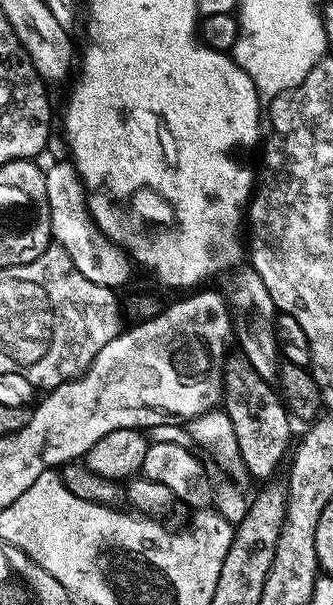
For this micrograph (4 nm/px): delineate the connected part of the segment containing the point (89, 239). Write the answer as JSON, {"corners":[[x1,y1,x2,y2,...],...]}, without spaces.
{"corners":[[72,162,57,163,45,171,45,184,49,198,49,212,53,222,53,239,75,261,75,269,87,277,87,281,95,281,95,285,121,289,129,279,129,263,131,259,122,248,118,247,100,227,97,226,87,206,87,191,83,186,76,166]]}

